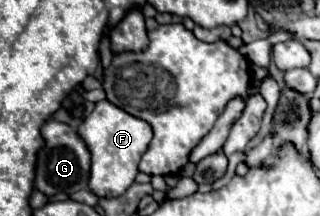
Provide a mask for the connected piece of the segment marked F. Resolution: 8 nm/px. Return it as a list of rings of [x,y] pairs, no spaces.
[[[104,99],[98,101],[90,117],[82,121],[82,125],[78,127],[78,135],[90,151],[90,191],[96,197],[120,197],[138,175],[138,161],[148,149],[152,137],[150,125]]]

